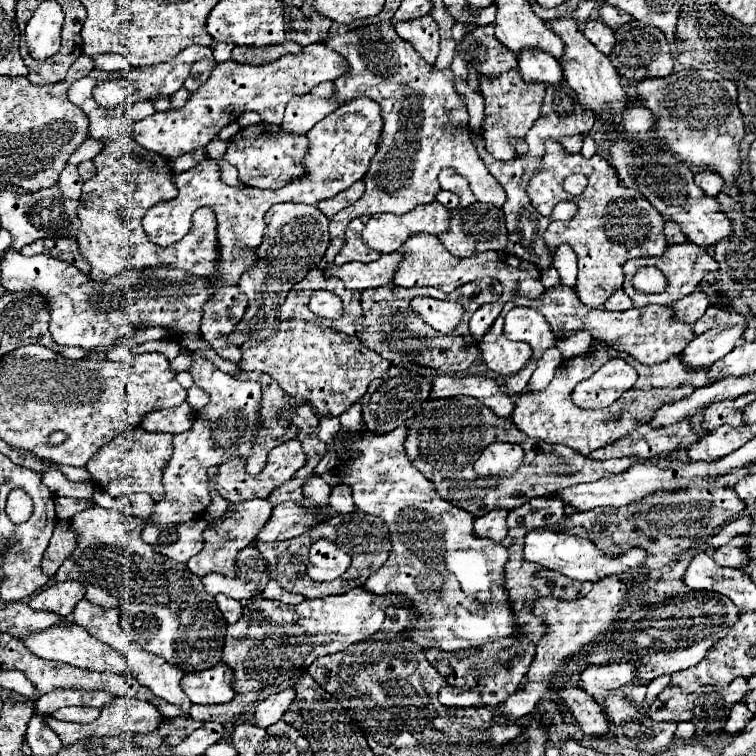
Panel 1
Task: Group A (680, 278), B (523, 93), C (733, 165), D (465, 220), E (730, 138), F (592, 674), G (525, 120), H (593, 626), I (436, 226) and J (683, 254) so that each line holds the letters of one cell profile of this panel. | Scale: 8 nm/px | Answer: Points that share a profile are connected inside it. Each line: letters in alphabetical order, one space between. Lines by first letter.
A J
B G
C E
D
F
H
I

